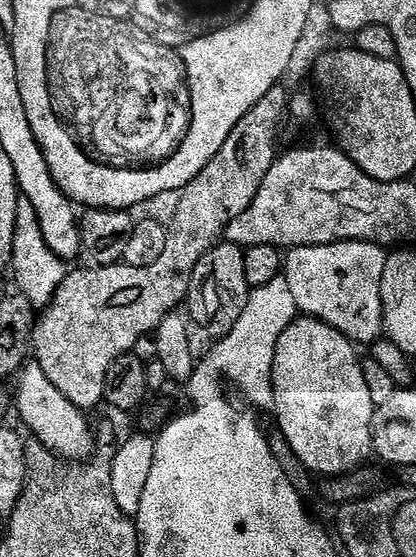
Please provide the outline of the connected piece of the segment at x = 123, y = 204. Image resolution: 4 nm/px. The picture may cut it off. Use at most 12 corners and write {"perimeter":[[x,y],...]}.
{"perimeter":[[49,64],[20,84],[50,174],[83,208],[128,211],[169,194],[151,174],[91,160],[47,110]]}

